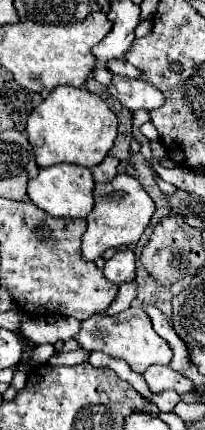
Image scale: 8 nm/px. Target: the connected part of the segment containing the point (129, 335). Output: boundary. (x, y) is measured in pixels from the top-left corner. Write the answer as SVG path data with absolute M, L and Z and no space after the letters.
M130 306L128 310L118 312L114 316L96 314L88 320L82 320L80 322L80 332L74 336L74 340L86 352L102 350L112 358L124 360L138 374L142 374L152 364L164 364L166 366L172 360L172 350L170 350L168 342L154 332L150 318L146 316L146 312L142 312L140 306Z

